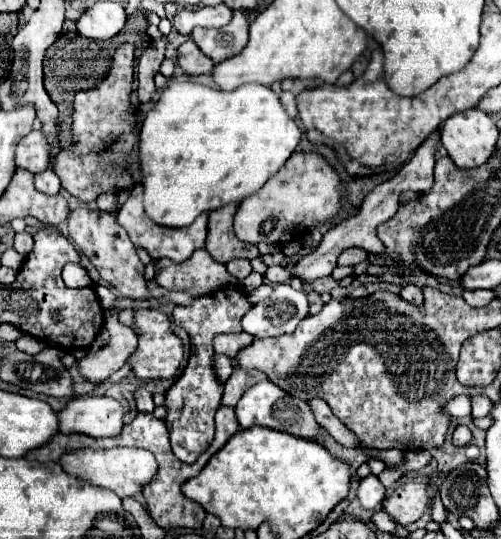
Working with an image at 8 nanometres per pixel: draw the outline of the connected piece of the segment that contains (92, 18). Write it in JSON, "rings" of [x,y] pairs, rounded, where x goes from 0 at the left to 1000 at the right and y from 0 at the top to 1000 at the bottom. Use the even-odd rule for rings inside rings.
{"rings":[[[196,2],[156,35],[156,61],[180,72],[220,72],[251,43],[251,24],[240,6]]]}

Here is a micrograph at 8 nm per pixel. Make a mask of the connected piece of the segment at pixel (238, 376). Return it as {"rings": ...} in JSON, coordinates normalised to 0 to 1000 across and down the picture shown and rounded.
{"rings":[[[467,685],[467,692],[459,696],[459,703],[447,714],[443,751],[467,755],[491,722],[499,722],[507,711],[527,707],[527,703],[531,703],[531,696],[523,688],[499,688],[499,692],[491,692],[483,685]]]}

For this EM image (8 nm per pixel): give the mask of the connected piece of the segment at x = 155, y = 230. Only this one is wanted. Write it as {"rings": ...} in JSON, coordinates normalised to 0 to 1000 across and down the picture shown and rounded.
{"rings":[[[271,343],[271,347],[259,354],[259,365],[255,365],[255,373],[236,388],[232,406],[236,406],[236,414],[255,429],[263,451],[275,455],[275,458],[283,458],[283,462],[291,462],[303,481],[335,477],[335,481],[343,481],[347,488],[371,484],[391,462],[407,458],[411,432],[415,432],[415,395],[403,395],[403,399],[399,399],[383,417],[375,417],[375,421],[327,421],[327,417],[311,417],[311,414],[291,399],[291,391],[287,391],[287,380],[283,380],[283,343]]]}

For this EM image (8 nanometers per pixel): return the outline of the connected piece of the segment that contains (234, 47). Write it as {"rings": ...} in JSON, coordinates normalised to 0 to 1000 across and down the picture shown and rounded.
{"rings":[[[467,20],[463,39],[439,54],[387,54],[383,76],[427,117],[443,117],[479,98],[495,80],[495,35],[483,20]]]}

